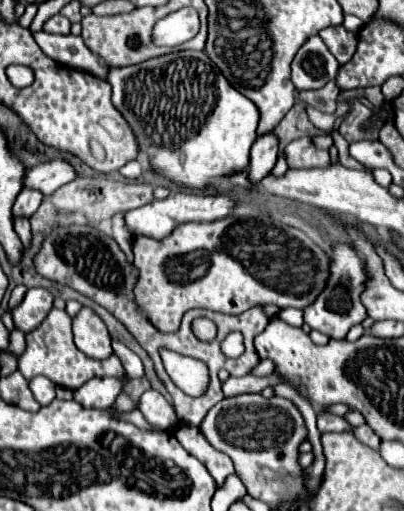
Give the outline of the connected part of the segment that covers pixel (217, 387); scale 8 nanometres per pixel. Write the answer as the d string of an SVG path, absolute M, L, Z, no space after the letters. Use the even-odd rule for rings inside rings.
M65 224L65 226L55 226L49 234L45 234L41 248L37 252L37 256L33 258L35 270L37 274L55 280L63 286L69 286L81 294L85 294L87 298L95 300L97 304L101 304L103 308L107 308L119 322L123 322L127 326L127 330L137 338L137 342L143 346L143 350L151 356L151 360L155 362L155 370L157 376L163 380L163 384L167 386L169 394L173 396L173 404L175 404L175 412L179 416L179 420L185 420L187 424L199 426L201 420L205 418L205 414L223 398L223 390L221 390L221 382L217 378L217 372L221 368L229 370L233 376L249 376L253 372L253 368L259 364L259 356L253 348L253 338L263 332L269 324L269 318L263 312L263 306L253 306L249 310L245 310L243 314L221 314L221 312L213 312L213 310L203 310L203 308L195 308L189 310L183 316L181 328L175 334L159 334L159 330L145 318L145 314L139 310L139 306L135 306L135 294L133 288L137 284L137 268L127 260L127 256L121 252L121 248L117 246L117 242L109 236L105 236L99 228L85 224L85 226L77 226L77 224ZM199 316L207 316L217 324L217 338L213 342L201 342L195 338L195 334L191 332L191 320L199 318ZM233 330L241 330L245 336L245 352L239 358L227 358L221 352L221 342L223 338L233 332ZM159 348L169 348L175 350L179 354L187 354L193 356L197 360L203 360L209 366L209 374L211 374L211 386L207 390L207 394L203 394L201 398L191 398L187 396L183 390L179 390L173 380L167 376L161 356L159 356Z

